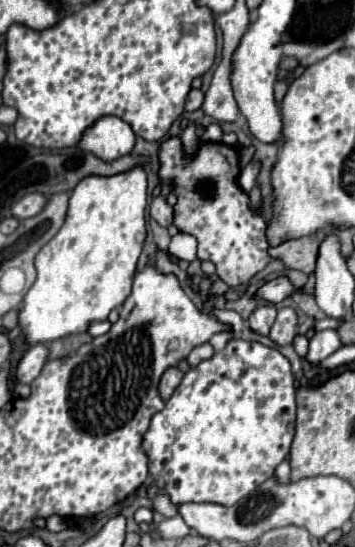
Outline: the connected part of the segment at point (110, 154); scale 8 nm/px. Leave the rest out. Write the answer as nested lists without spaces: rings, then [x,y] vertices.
[[[113,115],[99,117],[95,123],[91,123],[77,143],[79,149],[97,155],[103,161],[113,161],[121,155],[127,155],[133,149],[133,145],[135,145],[133,129]]]

